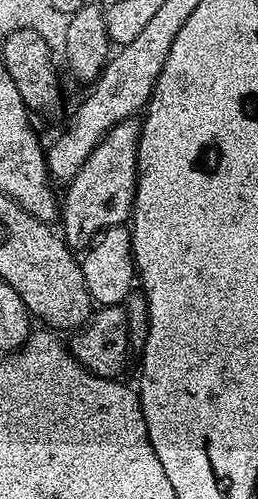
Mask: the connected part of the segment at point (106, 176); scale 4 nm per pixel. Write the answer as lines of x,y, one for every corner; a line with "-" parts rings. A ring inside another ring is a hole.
135,119
123,120
104,135
100,144
86,158
72,180
67,181
68,188
62,192
62,220
64,216
64,232
62,239
73,250
87,249
88,245
100,233
108,228
119,228
132,215
132,203
136,197
136,155
140,145
140,124

